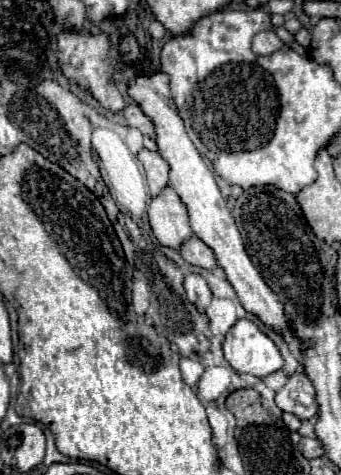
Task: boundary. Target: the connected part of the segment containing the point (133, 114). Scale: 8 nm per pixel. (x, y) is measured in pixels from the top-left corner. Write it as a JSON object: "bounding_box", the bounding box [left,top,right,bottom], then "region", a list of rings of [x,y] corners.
{"bounding_box":[123,104,155,138],"region":[[[129,104],[125,110],[123,110],[123,116],[127,120],[129,126],[141,130],[143,136],[149,136],[149,138],[155,138],[155,124],[149,116],[143,114],[143,110],[139,108],[139,104]]]}

